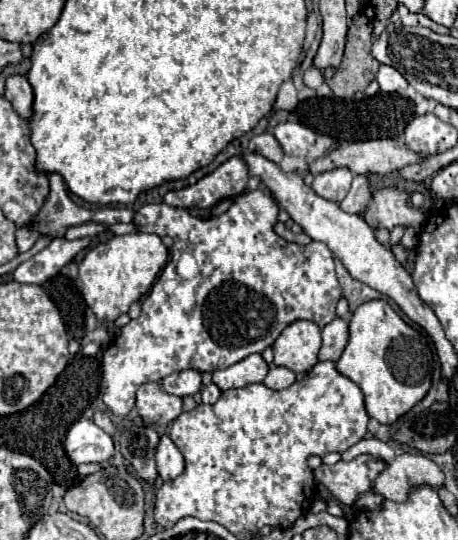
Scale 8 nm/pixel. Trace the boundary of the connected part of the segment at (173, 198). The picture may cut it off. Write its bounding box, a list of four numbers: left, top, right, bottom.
[164,156,248,208]

